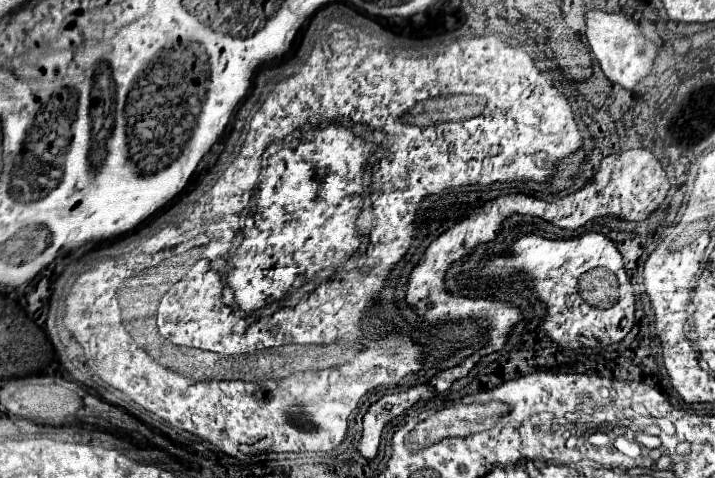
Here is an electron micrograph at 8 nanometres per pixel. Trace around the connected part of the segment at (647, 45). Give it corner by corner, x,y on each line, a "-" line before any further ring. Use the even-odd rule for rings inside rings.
588,9
584,17
586,17
586,39
590,45
590,51
594,53
594,59
600,65
606,79
610,79
612,83
618,83
626,91
634,91
634,87
644,77
648,77
654,67
654,61
658,57
656,43
646,39
640,33
638,25
624,15
608,13
602,9

